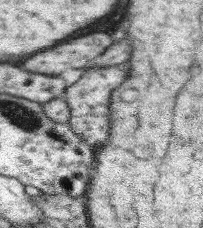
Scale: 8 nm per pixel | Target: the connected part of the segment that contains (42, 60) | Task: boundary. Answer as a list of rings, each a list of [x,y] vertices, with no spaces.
[[[95,32],[89,36],[81,36],[75,42],[67,40],[65,44],[31,56],[25,62],[25,68],[39,74],[59,76],[69,68],[85,68],[89,60],[101,56],[111,44],[113,38],[109,34]]]

